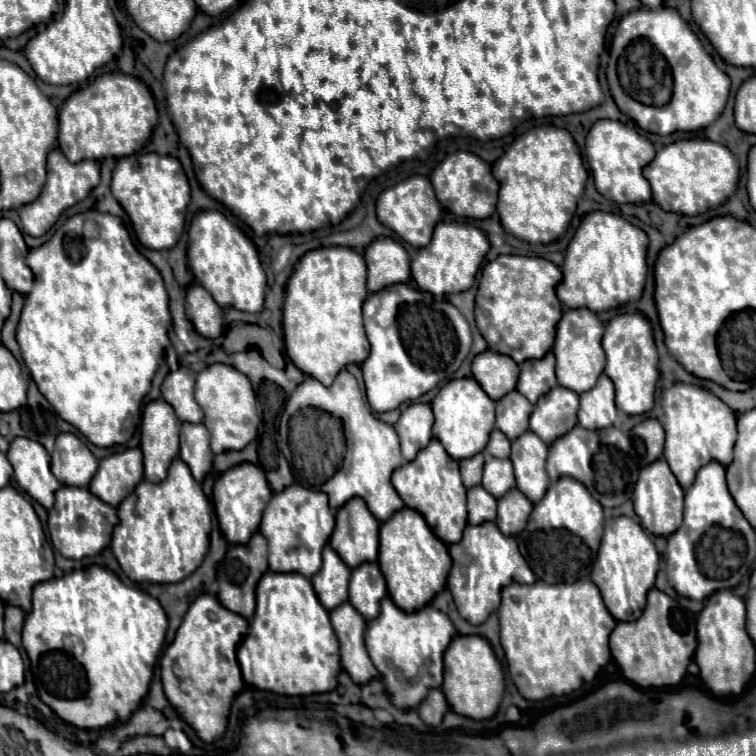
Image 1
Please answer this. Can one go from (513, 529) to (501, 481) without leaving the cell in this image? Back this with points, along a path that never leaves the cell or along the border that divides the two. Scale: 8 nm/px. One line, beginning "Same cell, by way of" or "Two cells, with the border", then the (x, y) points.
Two cells, with the border (498, 500), (501, 497), (503, 497), (503, 495), (507, 493), (509, 489), (513, 489), (513, 487), (516, 486)

